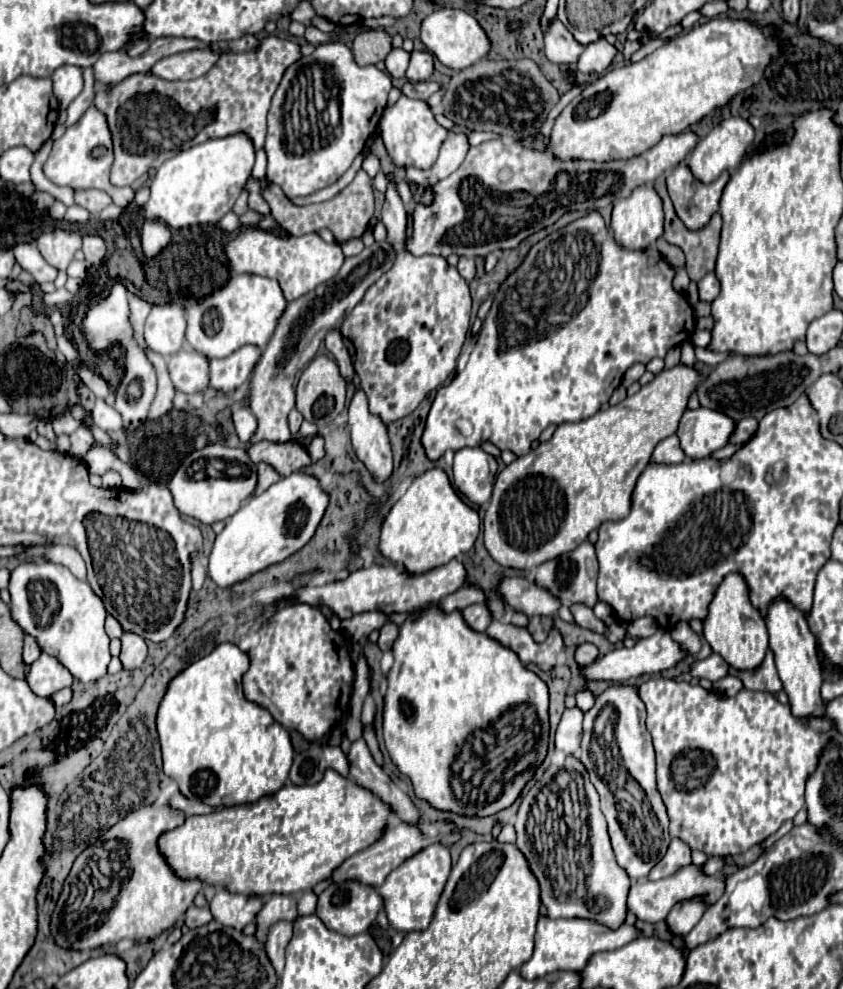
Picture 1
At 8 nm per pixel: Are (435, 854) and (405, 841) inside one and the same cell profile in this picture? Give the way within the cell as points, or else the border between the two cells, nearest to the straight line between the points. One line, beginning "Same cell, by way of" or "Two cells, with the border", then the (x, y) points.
Two cells, with the border (388, 877), (393, 871), (397, 870), (397, 867), (405, 863), (407, 859), (412, 859), (419, 851), (424, 851), (429, 845), (440, 843), (449, 848)

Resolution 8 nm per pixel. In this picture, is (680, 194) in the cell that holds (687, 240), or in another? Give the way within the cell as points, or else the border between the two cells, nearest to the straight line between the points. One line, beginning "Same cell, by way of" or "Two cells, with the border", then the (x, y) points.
Two cells, with the border (664, 182), (675, 213), (687, 229), (691, 231), (704, 230), (711, 222), (713, 215), (719, 212)

